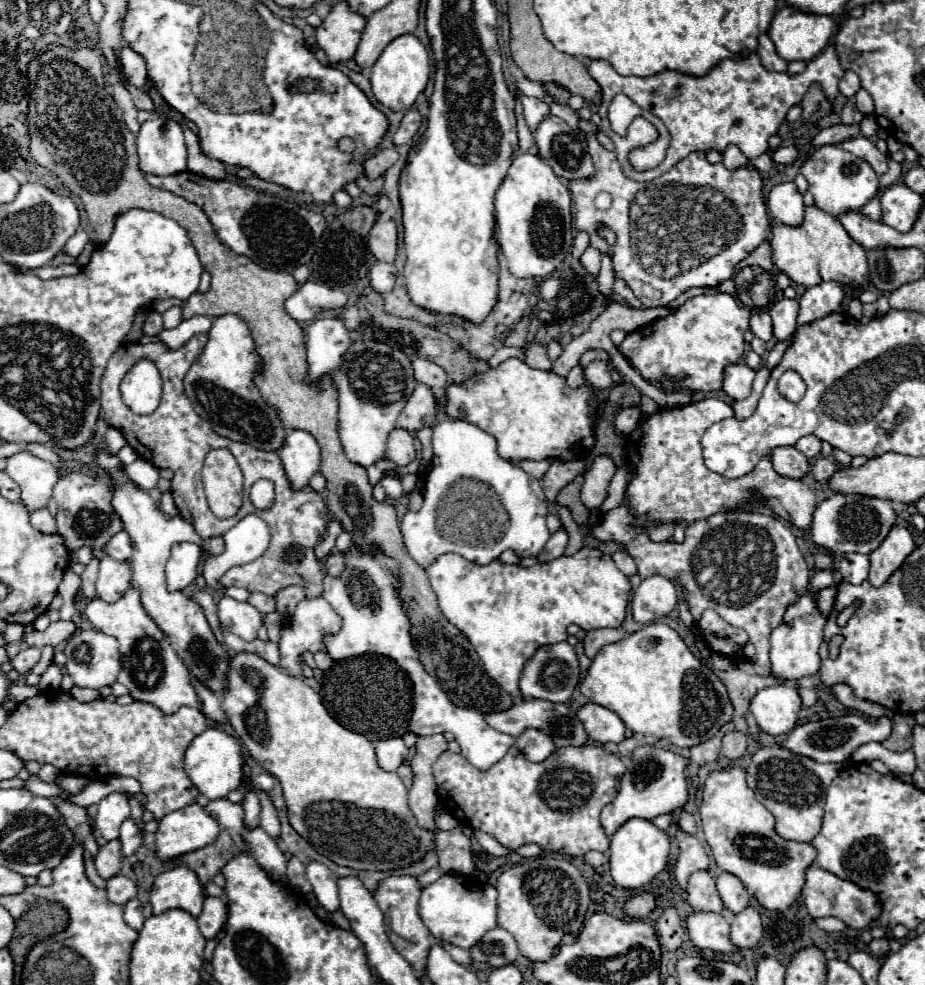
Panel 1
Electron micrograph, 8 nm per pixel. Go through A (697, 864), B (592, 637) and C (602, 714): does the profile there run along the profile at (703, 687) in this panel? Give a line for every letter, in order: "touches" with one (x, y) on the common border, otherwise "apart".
A: apart
B: touches (609, 644)
C: touches (613, 711)

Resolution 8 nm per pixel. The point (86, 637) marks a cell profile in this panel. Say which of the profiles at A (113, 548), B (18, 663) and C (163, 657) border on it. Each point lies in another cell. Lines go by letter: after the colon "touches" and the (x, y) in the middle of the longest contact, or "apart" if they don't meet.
A: apart
B: apart
C: touches (118, 646)

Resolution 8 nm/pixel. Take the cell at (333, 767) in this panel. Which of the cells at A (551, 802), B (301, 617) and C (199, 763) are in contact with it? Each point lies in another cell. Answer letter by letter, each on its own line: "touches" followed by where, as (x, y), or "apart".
A: touches (453, 815)
B: touches (288, 674)
C: touches (242, 745)

